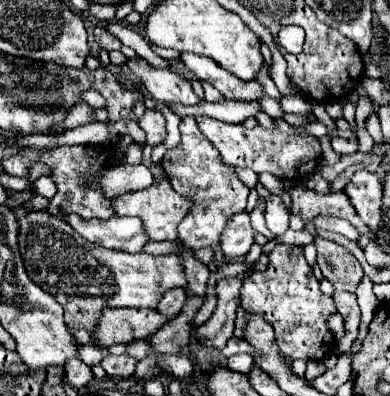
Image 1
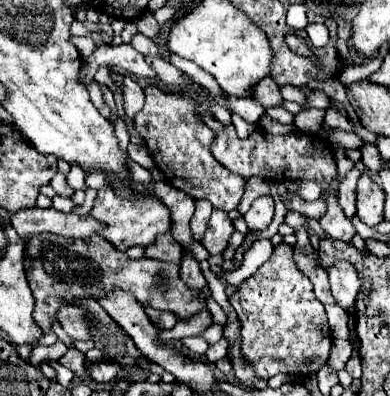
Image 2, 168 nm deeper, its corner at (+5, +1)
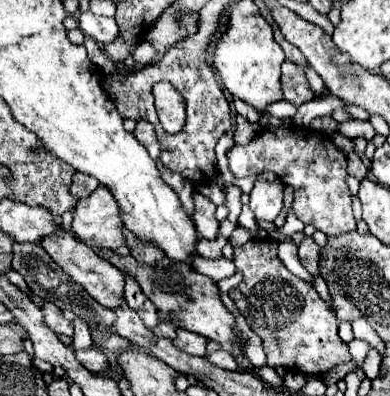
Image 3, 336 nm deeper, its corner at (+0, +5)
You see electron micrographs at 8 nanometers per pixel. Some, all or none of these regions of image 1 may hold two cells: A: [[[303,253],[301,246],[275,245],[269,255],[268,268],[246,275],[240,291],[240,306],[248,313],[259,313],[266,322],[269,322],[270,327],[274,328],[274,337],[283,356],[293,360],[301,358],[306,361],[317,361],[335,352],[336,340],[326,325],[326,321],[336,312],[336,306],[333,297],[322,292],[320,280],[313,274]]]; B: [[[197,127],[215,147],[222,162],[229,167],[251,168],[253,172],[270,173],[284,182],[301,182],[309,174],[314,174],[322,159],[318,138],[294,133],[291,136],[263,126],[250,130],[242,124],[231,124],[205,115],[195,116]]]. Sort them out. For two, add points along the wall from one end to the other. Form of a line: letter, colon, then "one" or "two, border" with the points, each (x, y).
A: one
B: one

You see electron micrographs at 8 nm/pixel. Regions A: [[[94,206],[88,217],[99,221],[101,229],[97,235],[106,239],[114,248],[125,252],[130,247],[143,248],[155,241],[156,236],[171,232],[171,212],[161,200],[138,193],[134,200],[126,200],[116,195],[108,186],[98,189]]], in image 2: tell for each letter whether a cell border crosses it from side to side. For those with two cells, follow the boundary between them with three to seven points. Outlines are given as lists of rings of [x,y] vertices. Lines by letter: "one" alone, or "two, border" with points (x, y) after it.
A: one

